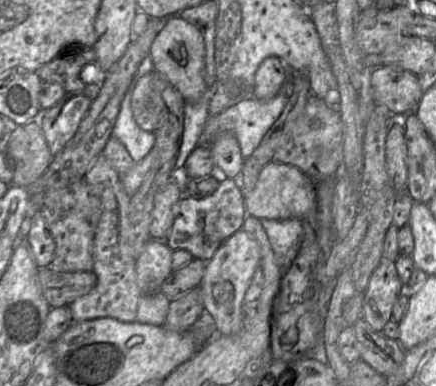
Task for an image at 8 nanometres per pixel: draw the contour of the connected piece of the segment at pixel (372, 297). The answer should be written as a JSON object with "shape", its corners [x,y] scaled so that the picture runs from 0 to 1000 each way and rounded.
{"shape":[[[876,666],[833,759],[833,826],[858,858],[874,860],[897,829],[920,746],[904,676]]]}

